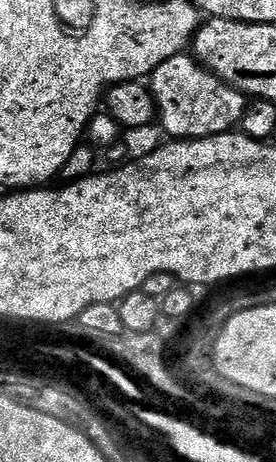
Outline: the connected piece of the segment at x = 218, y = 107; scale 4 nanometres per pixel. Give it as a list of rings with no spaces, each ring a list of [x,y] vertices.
[[[188,53],[163,60],[163,64],[155,68],[151,75],[151,91],[156,102],[159,125],[173,140],[210,138],[216,134],[230,133],[240,123],[247,109],[246,95],[228,86],[222,78],[206,70],[196,57]]]

